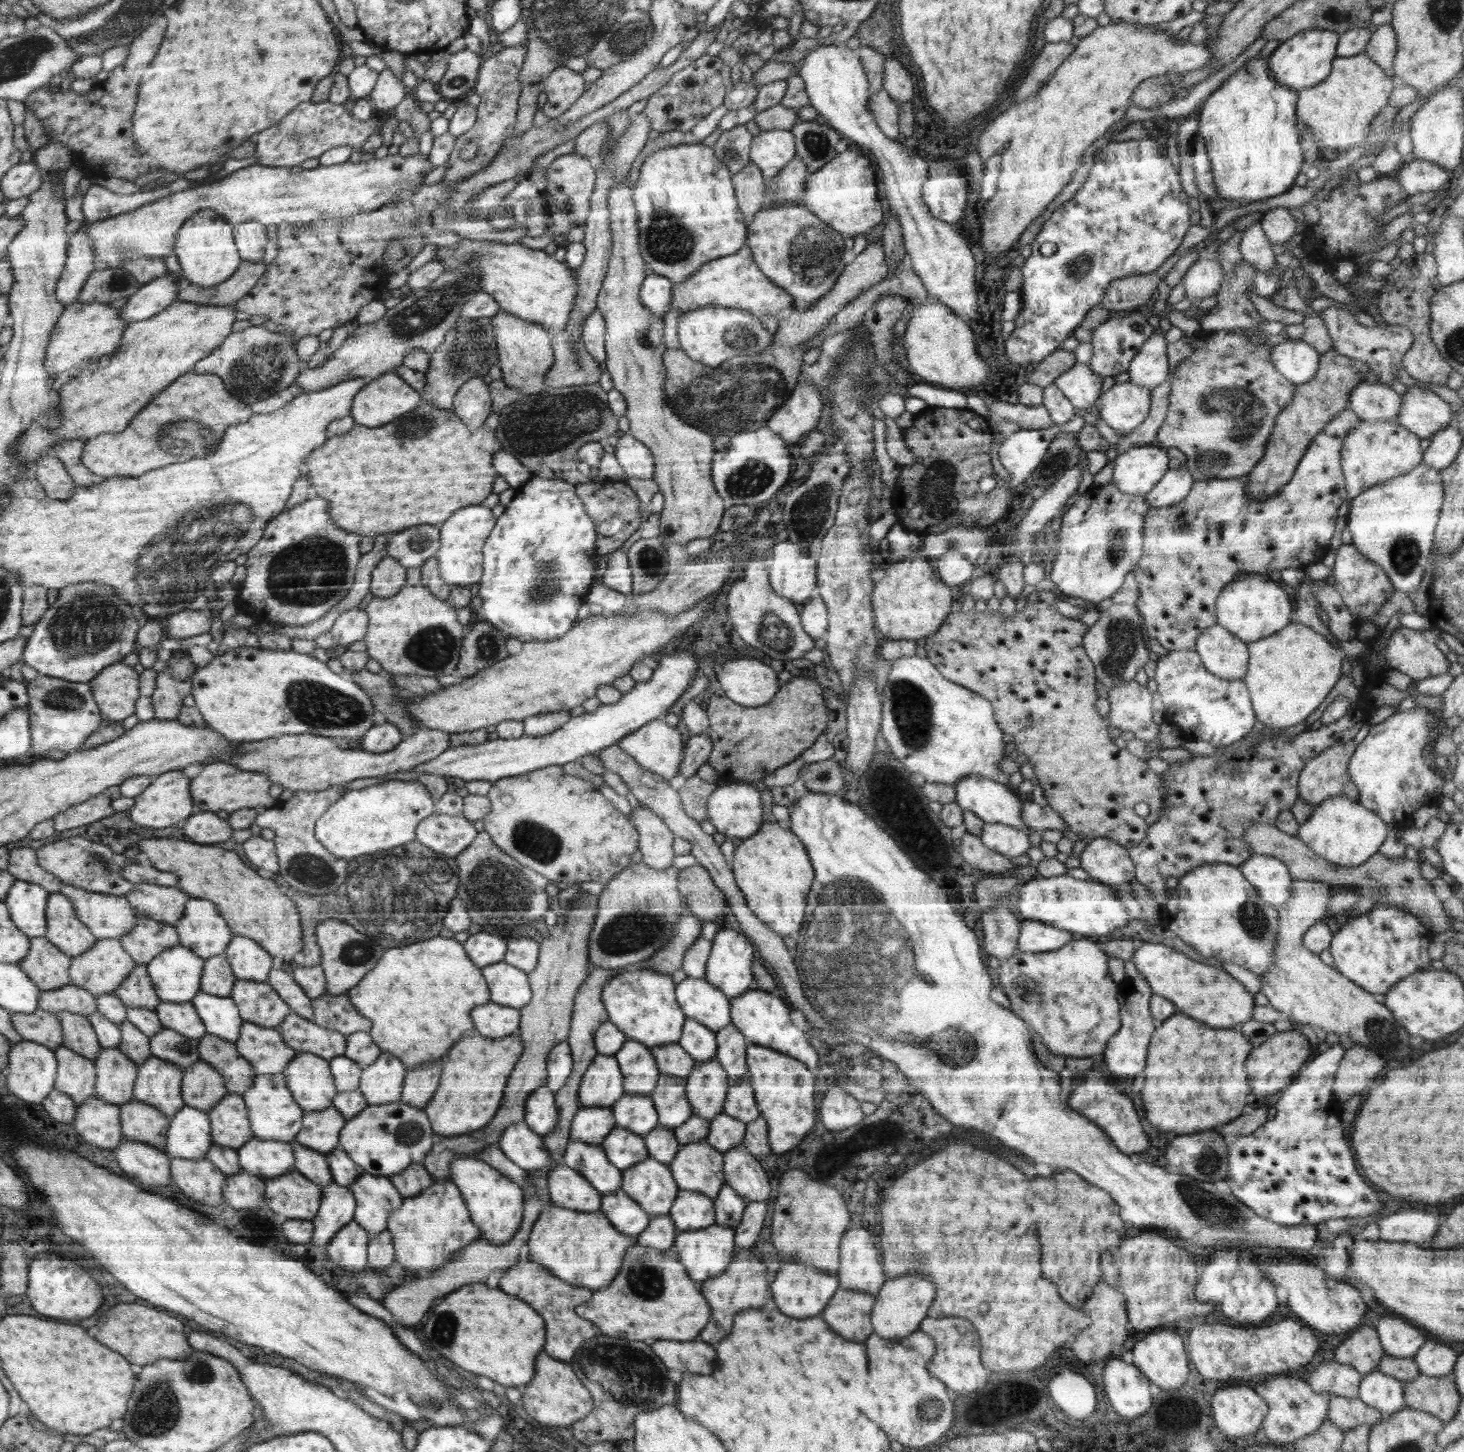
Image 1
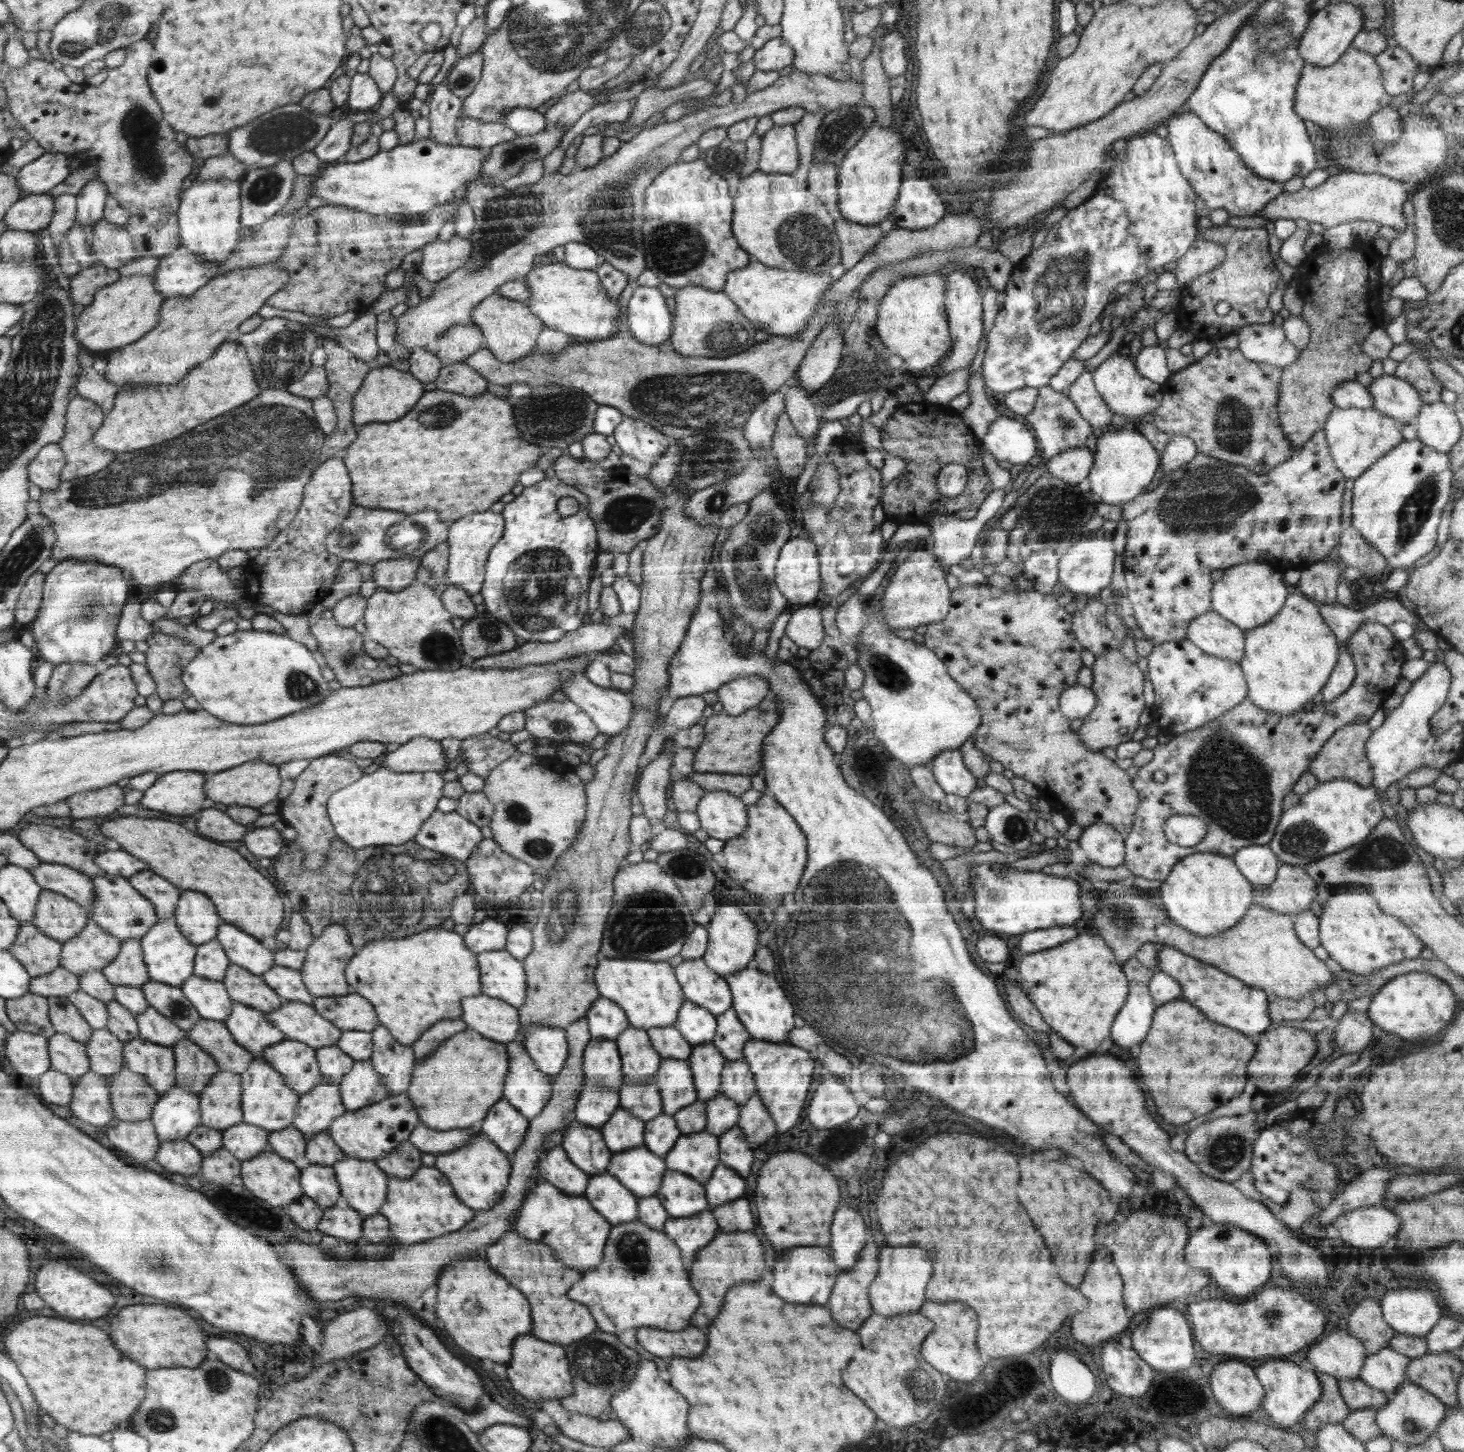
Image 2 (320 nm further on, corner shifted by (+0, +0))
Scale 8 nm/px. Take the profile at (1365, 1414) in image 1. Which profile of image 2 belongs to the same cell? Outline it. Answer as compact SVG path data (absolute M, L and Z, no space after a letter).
M1342 1378L1338 1382L1338 1386L1349 1411L1368 1408L1378 1410L1389 1402L1382 1391L1370 1388L1368 1384L1359 1379Z

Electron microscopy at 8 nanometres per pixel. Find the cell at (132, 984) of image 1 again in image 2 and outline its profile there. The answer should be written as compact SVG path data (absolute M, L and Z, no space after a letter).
M139 940L121 942L116 958L101 973L114 985L141 988L150 981L146 959Z

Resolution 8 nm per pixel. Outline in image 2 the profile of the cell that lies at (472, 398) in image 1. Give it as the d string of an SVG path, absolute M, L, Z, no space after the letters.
M466 362L446 364L439 370L434 383L439 390L460 394L466 398L478 398L486 394L489 384L487 378Z

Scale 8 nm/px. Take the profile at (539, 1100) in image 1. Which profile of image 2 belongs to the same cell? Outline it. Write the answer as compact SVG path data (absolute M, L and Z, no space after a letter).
M518 1040L505 1046L512 1064L512 1074L508 1074L508 1092L504 1092L504 1098L529 1120L538 1117L554 1093L553 1078L536 1066Z

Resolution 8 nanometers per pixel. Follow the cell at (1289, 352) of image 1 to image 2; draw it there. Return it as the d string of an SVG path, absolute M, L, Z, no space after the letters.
M1249 324L1237 333L1238 350L1249 361L1279 367L1291 365L1299 355L1298 350L1285 336L1282 327L1268 324Z

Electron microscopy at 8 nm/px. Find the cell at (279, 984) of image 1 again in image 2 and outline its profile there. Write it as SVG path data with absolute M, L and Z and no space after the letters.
M276 965L274 969L267 970L261 975L264 982L273 987L284 1001L304 1002L308 1006L313 1006L315 998L303 982L301 970Z

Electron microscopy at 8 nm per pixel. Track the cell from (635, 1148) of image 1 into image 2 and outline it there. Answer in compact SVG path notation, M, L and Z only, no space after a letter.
M620 1107L620 1114L616 1114L608 1126L602 1125L600 1131L607 1148L612 1153L621 1153L646 1145L646 1124L643 1119Z

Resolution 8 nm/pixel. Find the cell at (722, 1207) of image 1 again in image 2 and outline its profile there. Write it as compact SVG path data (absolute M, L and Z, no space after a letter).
M722 1163L712 1171L712 1176L710 1176L705 1186L710 1208L736 1200L746 1190L744 1178L734 1169Z

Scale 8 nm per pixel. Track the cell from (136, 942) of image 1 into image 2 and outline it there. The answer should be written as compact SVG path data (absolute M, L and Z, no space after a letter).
M106 873L94 879L97 887L95 906L91 910L90 920L97 923L107 934L114 935L121 942L142 940L160 919L154 904L139 894L127 878Z

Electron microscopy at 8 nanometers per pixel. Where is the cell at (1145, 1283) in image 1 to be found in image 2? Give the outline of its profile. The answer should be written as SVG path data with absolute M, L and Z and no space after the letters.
M1138 1210L1126 1222L1100 1222L1096 1228L1096 1242L1112 1252L1112 1260L1124 1280L1124 1302L1130 1313L1142 1312L1156 1306L1169 1306L1176 1298L1190 1298L1210 1282L1208 1273L1184 1264L1184 1250L1188 1242L1188 1227L1184 1220L1162 1216L1148 1210Z

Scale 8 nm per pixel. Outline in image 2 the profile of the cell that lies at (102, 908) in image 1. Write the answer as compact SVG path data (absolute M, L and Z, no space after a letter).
M46 861L40 868L34 868L31 872L45 890L67 895L79 903L88 915L91 914L96 902L97 887L90 876L71 867Z

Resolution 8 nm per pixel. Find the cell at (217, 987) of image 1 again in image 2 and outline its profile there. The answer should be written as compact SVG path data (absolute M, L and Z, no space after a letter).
M216 940L198 946L195 957L194 974L202 978L221 981L226 974L230 959L224 952L223 946Z

